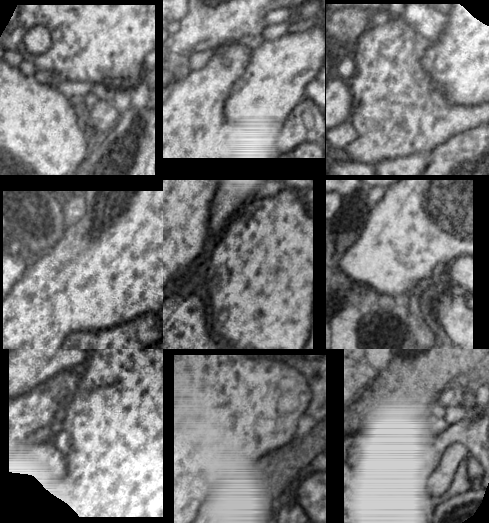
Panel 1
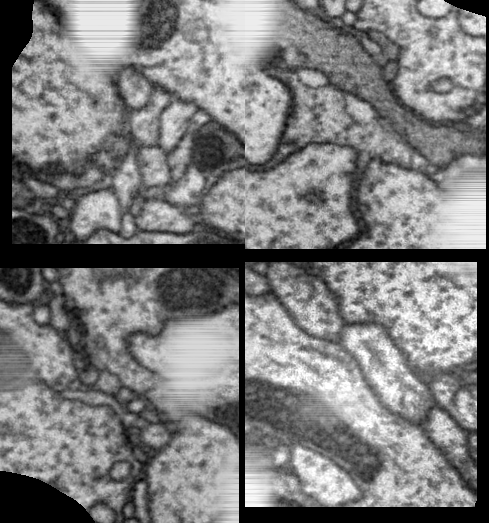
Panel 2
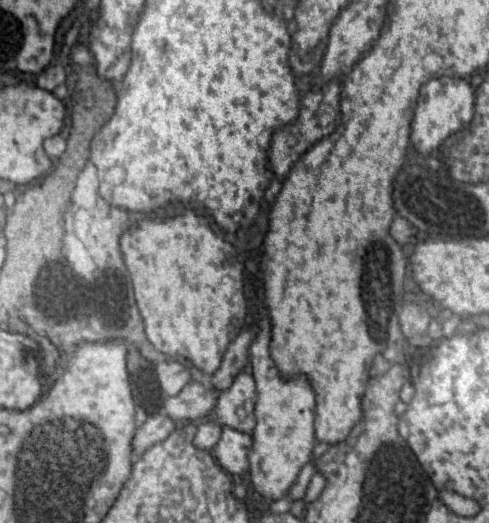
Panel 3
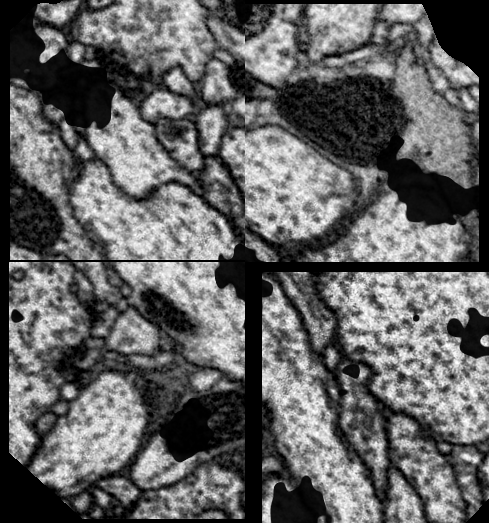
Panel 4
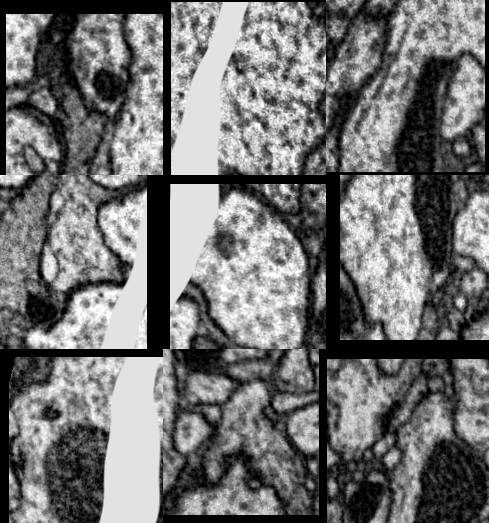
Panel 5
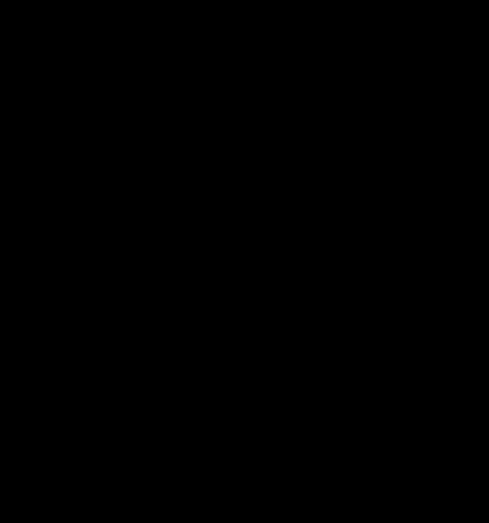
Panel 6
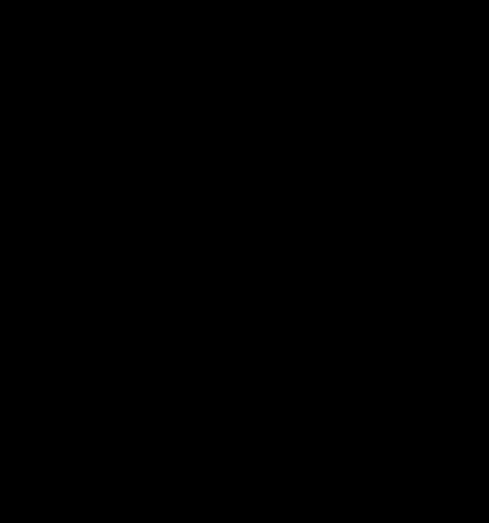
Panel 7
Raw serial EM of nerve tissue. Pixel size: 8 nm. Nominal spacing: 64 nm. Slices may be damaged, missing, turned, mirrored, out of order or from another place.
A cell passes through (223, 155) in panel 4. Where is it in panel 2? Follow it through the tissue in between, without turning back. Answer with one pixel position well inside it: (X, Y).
(296, 211)

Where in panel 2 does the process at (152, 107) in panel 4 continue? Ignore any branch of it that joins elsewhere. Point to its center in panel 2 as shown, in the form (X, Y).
(101, 209)

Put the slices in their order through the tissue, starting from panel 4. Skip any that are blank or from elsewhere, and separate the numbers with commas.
4, 3, 1, 5, 2

